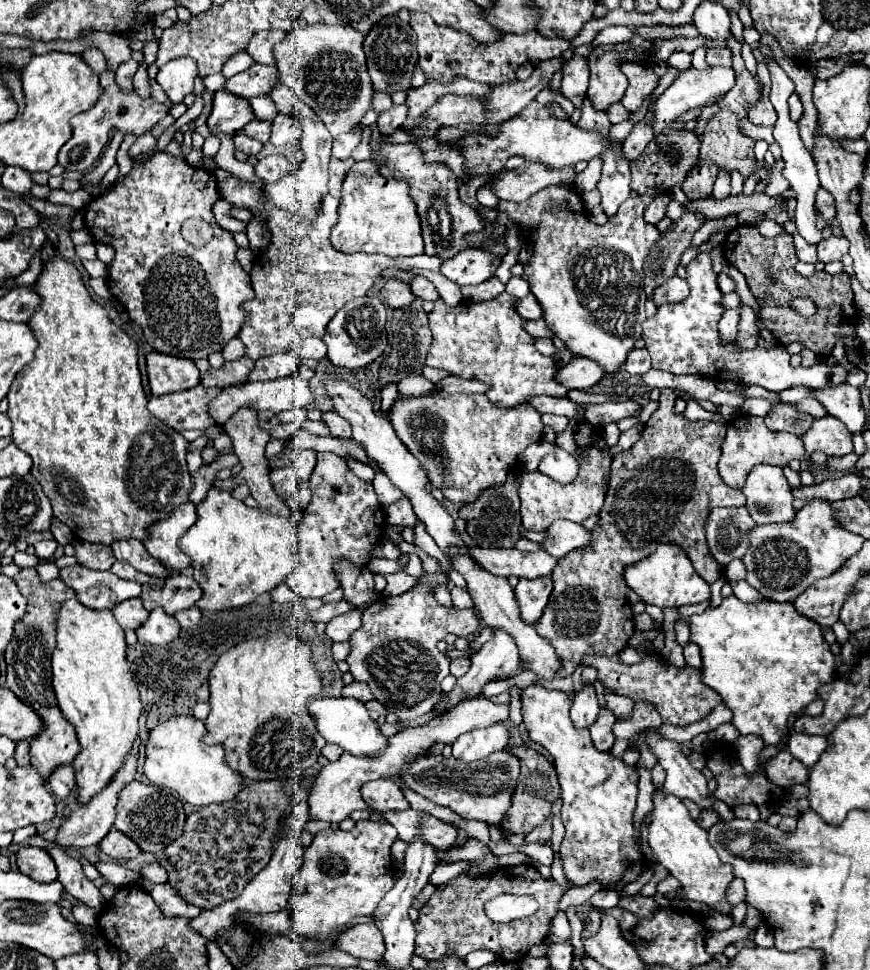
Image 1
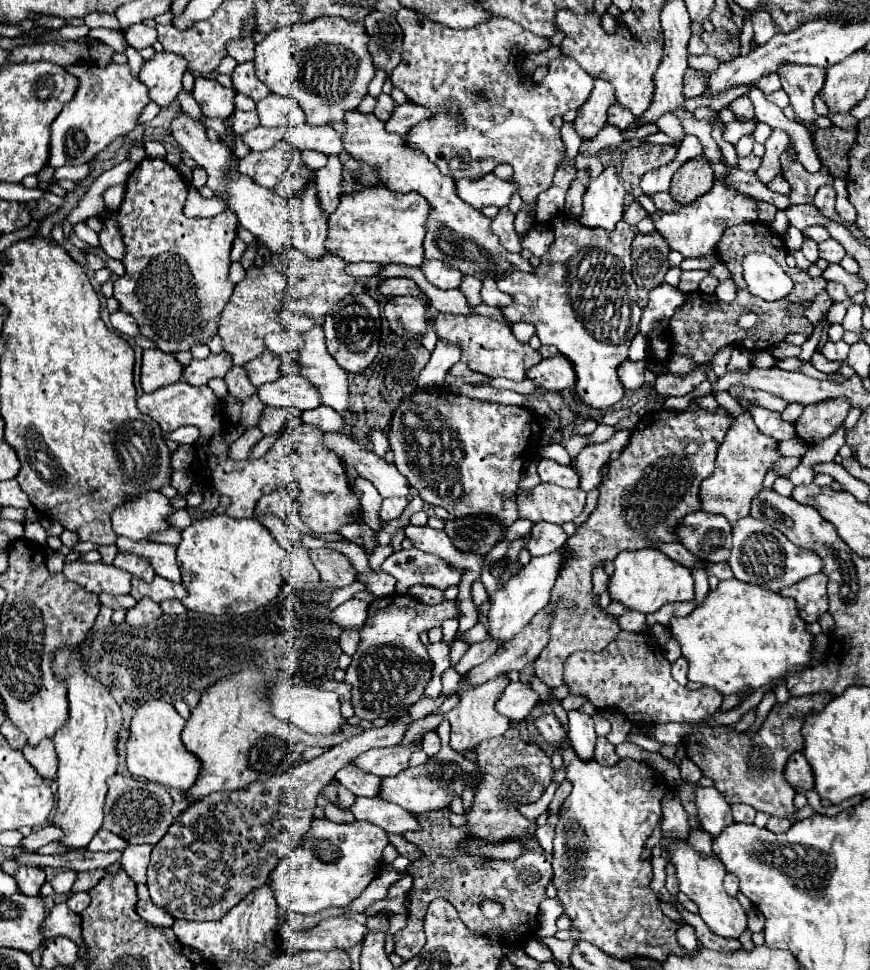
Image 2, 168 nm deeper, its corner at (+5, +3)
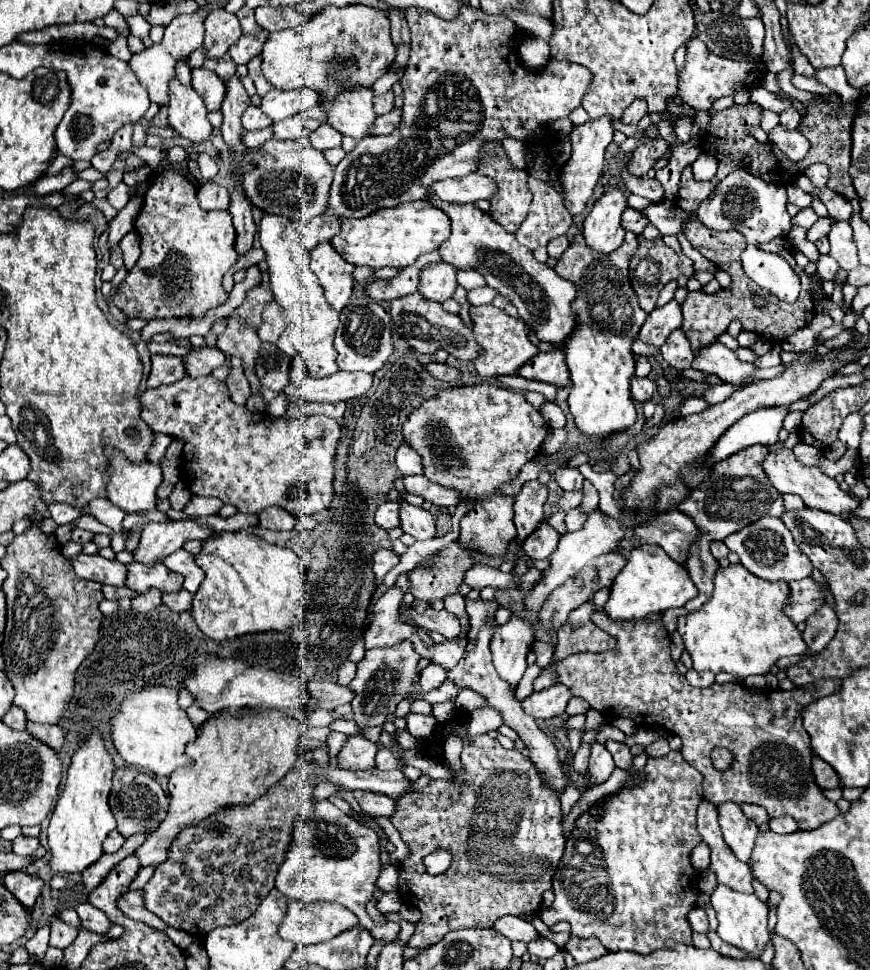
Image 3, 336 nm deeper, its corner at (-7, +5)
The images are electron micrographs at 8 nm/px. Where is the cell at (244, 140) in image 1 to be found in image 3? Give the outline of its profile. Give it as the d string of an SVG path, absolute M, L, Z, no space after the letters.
M294 115L274 123L272 131L274 131L274 139L300 139L300 137L308 137L318 125L320 121L316 119L310 119L306 115Z

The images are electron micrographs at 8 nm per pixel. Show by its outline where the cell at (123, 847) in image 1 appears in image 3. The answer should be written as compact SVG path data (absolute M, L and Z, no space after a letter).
M114 829L112 833L108 833L108 837L106 837L106 841L104 841L104 853L114 853L114 851L118 851L122 845L124 845L124 837Z

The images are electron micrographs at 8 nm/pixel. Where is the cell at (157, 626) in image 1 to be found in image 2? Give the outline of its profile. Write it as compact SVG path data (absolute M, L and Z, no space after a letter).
M150 597L140 599L132 609L126 611L126 621L130 625L146 625L152 619L158 619L162 615L162 609L158 603L154 603Z

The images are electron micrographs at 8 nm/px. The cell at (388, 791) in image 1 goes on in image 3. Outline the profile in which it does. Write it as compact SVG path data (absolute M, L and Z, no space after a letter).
M352 735L348 737L346 745L340 749L338 753L338 761L342 769L350 769L350 771L366 771L366 769L374 769L374 755L376 755L378 747L376 743L360 737L360 735Z

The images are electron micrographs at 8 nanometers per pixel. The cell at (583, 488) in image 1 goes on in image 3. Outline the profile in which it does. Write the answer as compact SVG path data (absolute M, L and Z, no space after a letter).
M574 507L566 513L566 527L568 531L578 531L582 529L582 525L586 523L586 517L590 517L590 513L582 511L582 507Z

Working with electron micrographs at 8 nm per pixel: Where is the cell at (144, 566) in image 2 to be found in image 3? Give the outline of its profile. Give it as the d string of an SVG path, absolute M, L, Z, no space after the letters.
M168 521L168 523L148 523L142 531L140 543L134 551L134 561L142 565L154 565L164 561L170 553L178 551L184 541L208 539L212 531L194 521Z

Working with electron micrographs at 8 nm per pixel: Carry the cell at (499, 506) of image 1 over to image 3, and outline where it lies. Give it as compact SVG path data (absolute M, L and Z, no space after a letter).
M460 539L452 541L440 553L440 559L432 569L412 569L412 595L426 603L434 603L438 599L446 599L448 595L456 595L462 583L464 571L474 565L476 549L470 549L460 543Z

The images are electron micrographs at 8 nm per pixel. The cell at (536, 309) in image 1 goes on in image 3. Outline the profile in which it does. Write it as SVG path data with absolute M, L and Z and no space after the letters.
M482 287L482 289L470 291L470 293L468 293L468 301L470 301L472 305L490 305L496 295L498 295L498 289Z

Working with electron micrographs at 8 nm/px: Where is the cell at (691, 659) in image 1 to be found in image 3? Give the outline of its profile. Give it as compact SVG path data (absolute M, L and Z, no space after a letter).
M688 669L686 673L686 681L694 687L710 687L714 683L714 675L710 675L710 671L704 671L704 673L698 673L694 669Z

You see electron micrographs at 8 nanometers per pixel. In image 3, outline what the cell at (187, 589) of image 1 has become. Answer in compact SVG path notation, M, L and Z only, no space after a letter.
M134 561L128 565L126 587L134 589L136 593L146 593L148 589L160 589L162 593L174 593L182 589L182 575L170 571L164 563L146 567Z

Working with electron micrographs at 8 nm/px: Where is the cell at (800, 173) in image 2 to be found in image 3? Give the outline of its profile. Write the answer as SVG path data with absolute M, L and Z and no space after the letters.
M780 125L768 137L794 163L804 159L810 149L810 143L806 141L806 137L800 131L784 131Z

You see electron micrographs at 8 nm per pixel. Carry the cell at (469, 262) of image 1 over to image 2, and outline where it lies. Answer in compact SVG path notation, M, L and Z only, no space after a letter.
M424 261L420 265L424 277L438 289L456 289L458 283L462 281L462 273L458 269L446 267L442 261Z

